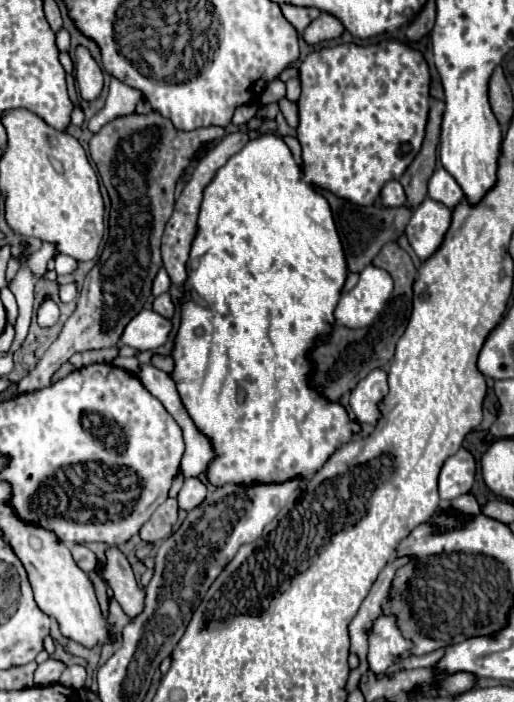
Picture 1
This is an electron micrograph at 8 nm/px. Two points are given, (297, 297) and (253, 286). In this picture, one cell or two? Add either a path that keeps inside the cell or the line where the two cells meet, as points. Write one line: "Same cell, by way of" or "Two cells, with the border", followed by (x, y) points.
Same cell, by way of (296, 292)

